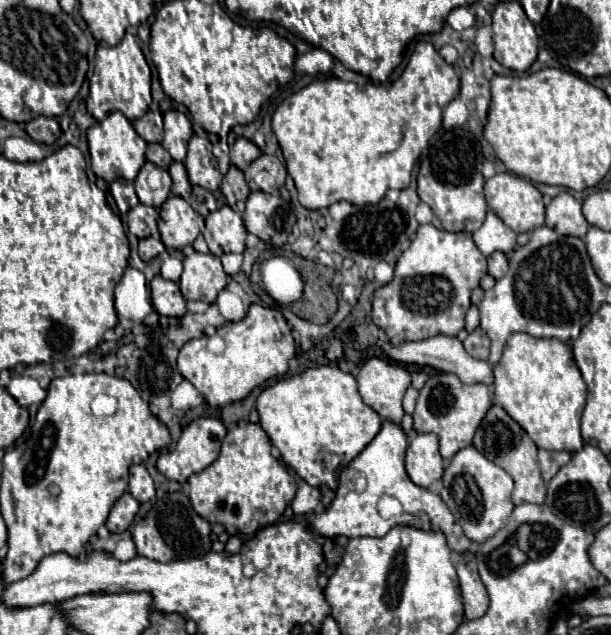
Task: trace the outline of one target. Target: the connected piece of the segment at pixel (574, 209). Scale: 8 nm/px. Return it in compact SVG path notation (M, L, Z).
M562 191L546 207L546 225L558 235L584 237L588 233L588 221L582 215L582 203L570 193Z

